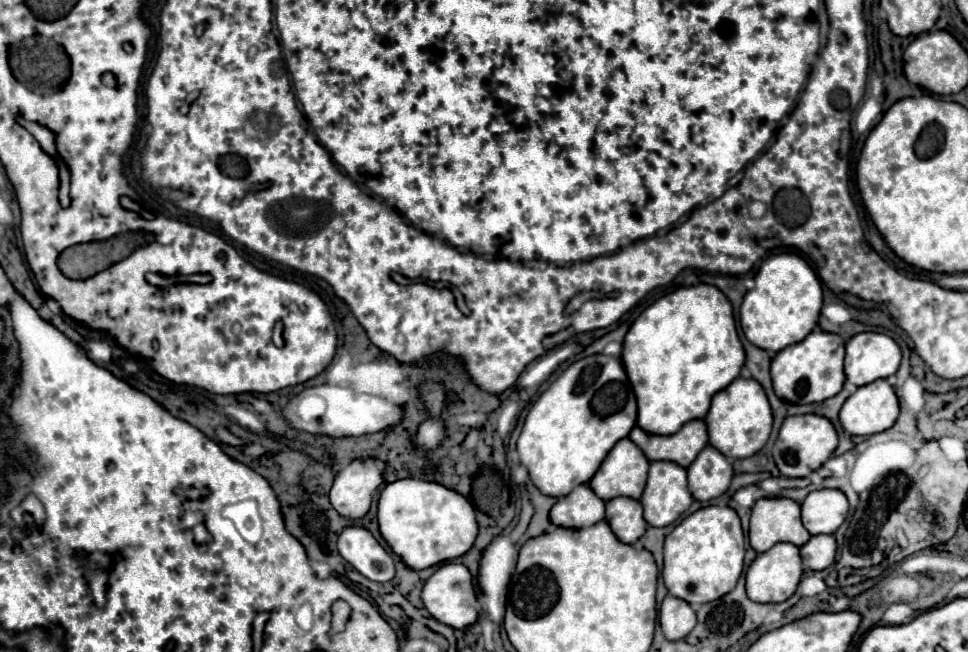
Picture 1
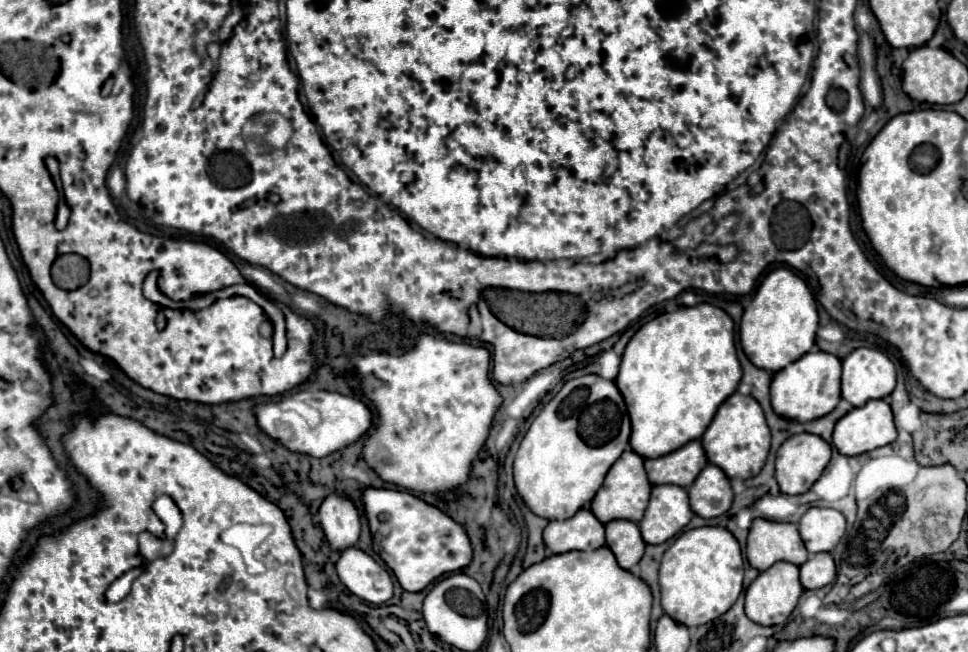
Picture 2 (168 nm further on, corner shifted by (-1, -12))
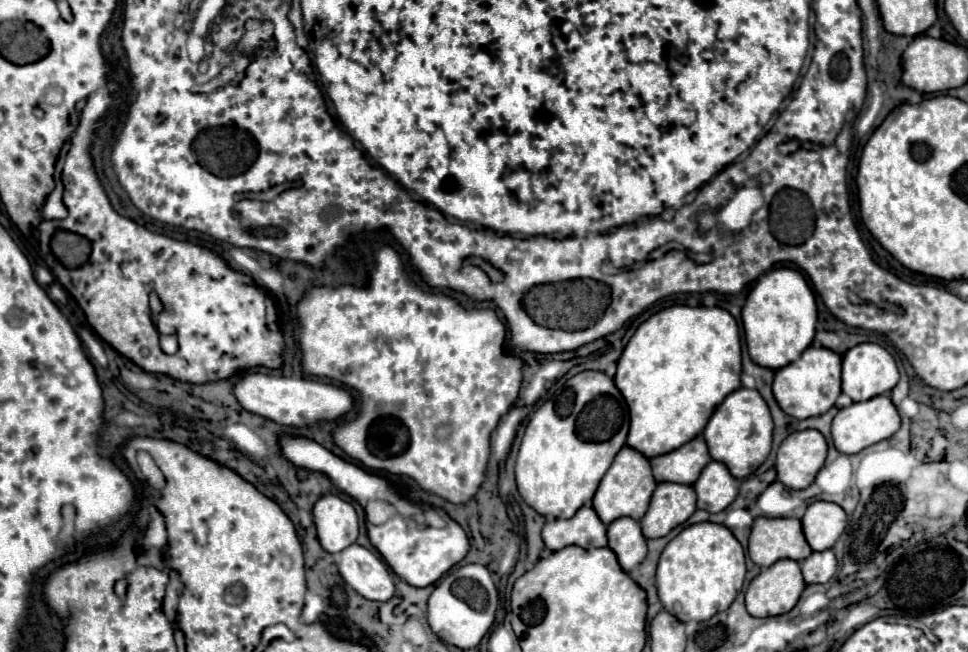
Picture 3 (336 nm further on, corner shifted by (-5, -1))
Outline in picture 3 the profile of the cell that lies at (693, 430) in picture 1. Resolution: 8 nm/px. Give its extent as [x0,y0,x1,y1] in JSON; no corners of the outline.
[651,436,711,484]

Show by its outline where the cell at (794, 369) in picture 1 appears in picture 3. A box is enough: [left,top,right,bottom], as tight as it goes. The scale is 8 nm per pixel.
[773,344,841,420]

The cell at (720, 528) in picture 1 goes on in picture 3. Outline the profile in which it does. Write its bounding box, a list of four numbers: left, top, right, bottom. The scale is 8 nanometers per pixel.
[657,522,747,622]

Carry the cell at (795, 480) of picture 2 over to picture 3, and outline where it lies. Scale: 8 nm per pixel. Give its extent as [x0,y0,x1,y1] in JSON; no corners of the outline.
[777,430,827,490]

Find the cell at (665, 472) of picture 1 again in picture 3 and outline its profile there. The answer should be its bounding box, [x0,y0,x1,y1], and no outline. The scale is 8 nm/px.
[641,484,695,538]

